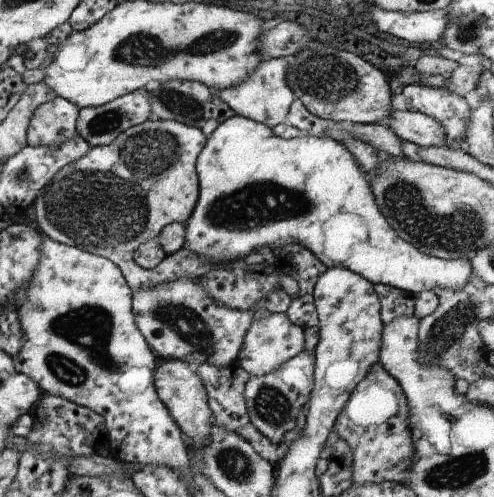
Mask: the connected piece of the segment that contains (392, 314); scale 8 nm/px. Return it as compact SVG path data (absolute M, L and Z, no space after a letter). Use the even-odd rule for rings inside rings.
M383 284L375 285L379 299L382 301L382 320L391 324L402 315L413 315L417 296L405 290Z

